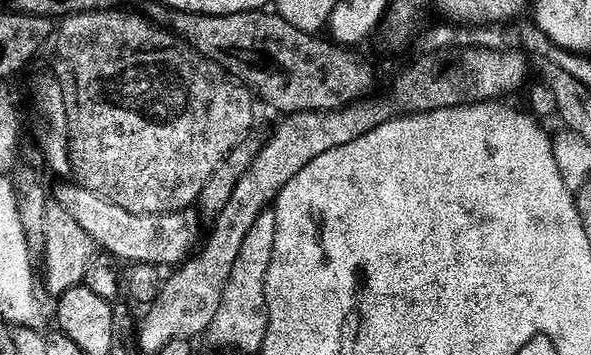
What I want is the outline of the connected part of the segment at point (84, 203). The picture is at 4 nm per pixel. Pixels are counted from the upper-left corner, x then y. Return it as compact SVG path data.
M66 182L56 196L56 202L72 216L92 238L99 249L115 261L130 264L156 264L159 266L178 266L189 255L190 228L186 225L186 216L170 212L166 216L137 216L121 206L108 202L100 194L83 188L77 182Z

